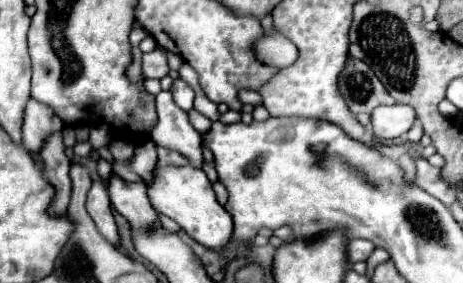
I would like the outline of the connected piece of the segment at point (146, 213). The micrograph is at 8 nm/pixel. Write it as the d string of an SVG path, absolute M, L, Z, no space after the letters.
M111 173L109 181L107 181L107 189L109 189L113 209L119 211L131 223L131 227L137 229L137 227L149 227L149 225L155 227L157 225L159 217L149 203L147 185L143 181L129 183L129 181L123 181L121 177L117 177L115 173Z

